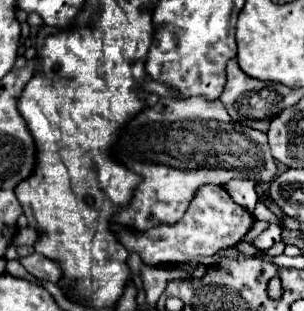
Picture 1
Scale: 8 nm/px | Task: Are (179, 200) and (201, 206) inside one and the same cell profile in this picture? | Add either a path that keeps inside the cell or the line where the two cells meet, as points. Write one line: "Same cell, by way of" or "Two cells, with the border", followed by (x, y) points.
Two cells, with the border (125, 229), (133, 229), (134, 232), (144, 232), (158, 225), (175, 225), (184, 216), (196, 193), (204, 185), (224, 186)

